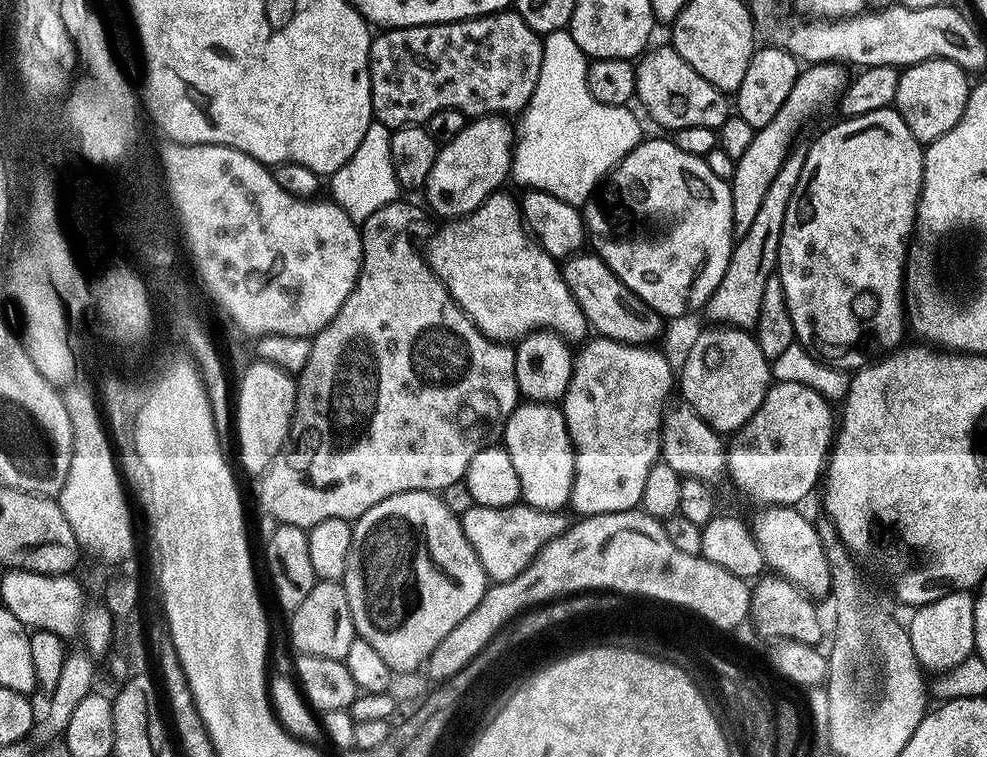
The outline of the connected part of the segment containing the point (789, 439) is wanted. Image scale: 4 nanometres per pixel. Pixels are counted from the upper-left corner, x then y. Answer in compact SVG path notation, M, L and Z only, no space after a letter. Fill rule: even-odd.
M776 382L769 388L766 394L766 402L762 402L762 410L758 410L758 414L754 414L754 418L738 433L736 440L732 444L732 449L728 452L728 472L732 475L732 480L745 492L748 496L753 496L756 500L772 500L777 505L784 506L800 506L800 503L815 490L821 487L822 477L825 475L826 469L830 463L830 453L834 447L834 441L838 431L838 412L833 405L822 394L818 394L814 390L810 390L810 386L798 386L798 382Z

